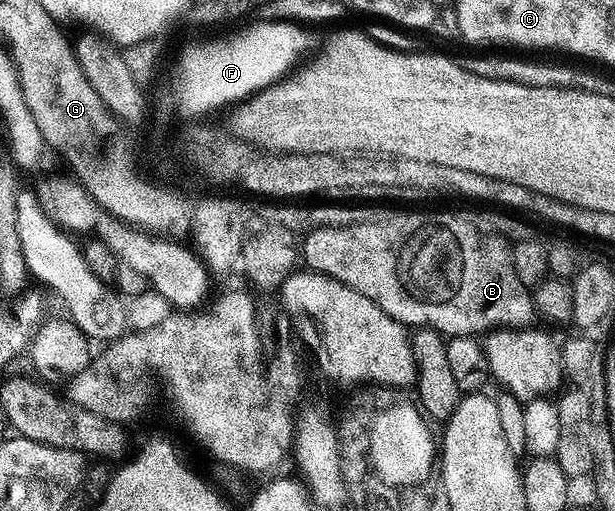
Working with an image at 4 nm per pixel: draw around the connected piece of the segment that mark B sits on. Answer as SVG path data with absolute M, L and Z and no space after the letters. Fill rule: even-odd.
M392 210L385 221L317 229L302 240L301 259L310 270L333 277L357 289L357 293L365 293L389 317L411 329L430 329L444 337L479 337L496 329L527 329L537 319L532 292L513 269L508 240L489 235L479 230L470 218L462 219L447 211Z

